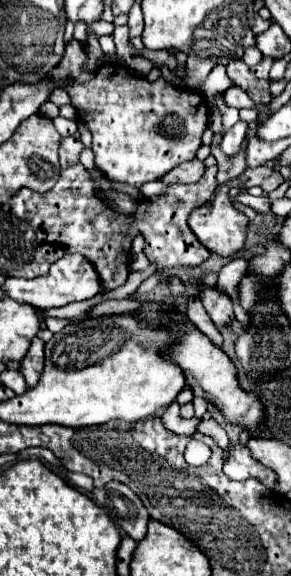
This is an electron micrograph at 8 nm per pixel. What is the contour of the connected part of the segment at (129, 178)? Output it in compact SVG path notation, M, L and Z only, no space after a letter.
M73 40L67 44L57 72L77 80L73 88L65 90L71 96L73 108L93 134L95 168L107 180L141 186L163 178L181 162L195 158L209 118L205 96L189 88L167 86L163 78L149 84L145 78L135 76L121 64L107 64L89 74L81 68L85 58L87 54L83 46Z

